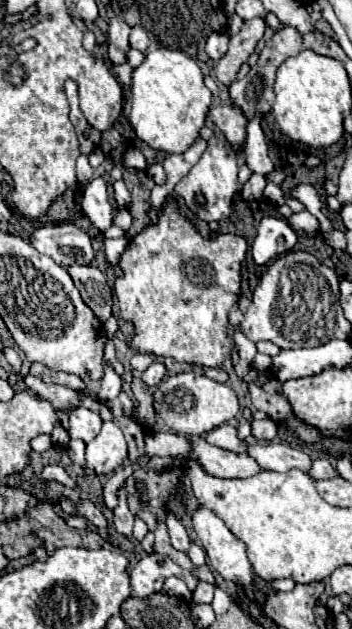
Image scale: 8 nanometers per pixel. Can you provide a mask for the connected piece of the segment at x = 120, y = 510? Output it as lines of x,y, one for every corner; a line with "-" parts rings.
121,489
119,493
119,505
117,509
113,509
113,527
117,533
131,537
131,529
133,529
133,515
127,509
127,501
125,501
125,489

